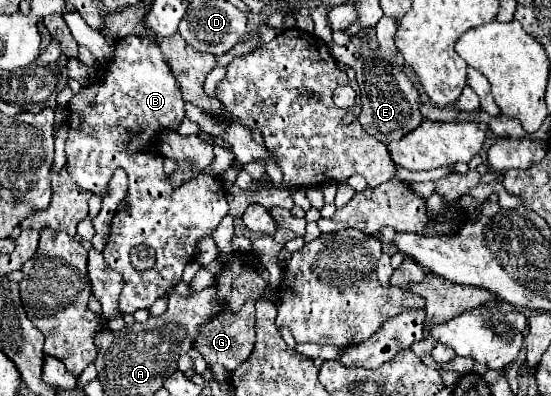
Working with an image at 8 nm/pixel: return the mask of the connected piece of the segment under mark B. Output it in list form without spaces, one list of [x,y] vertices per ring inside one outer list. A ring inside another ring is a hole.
[[[124,37],[116,43],[114,55],[106,67],[104,79],[82,87],[78,95],[74,95],[68,103],[68,125],[70,135],[66,141],[66,155],[68,155],[68,171],[74,183],[94,195],[104,195],[108,189],[108,181],[112,173],[122,167],[128,173],[130,189],[126,199],[120,203],[118,213],[112,219],[110,237],[104,247],[106,263],[116,269],[124,279],[124,289],[120,293],[120,311],[124,315],[134,315],[138,309],[150,309],[150,305],[166,295],[182,277],[184,265],[192,261],[194,247],[202,237],[212,235],[218,223],[228,215],[228,201],[224,197],[222,183],[212,175],[200,175],[186,185],[172,187],[166,173],[162,171],[164,157],[154,155],[148,151],[148,145],[154,141],[156,133],[166,127],[176,127],[184,119],[184,101],[182,91],[166,65],[160,47],[150,37]],[[136,245],[148,245],[156,253],[156,263],[148,271],[136,271],[130,263],[130,251]]]

